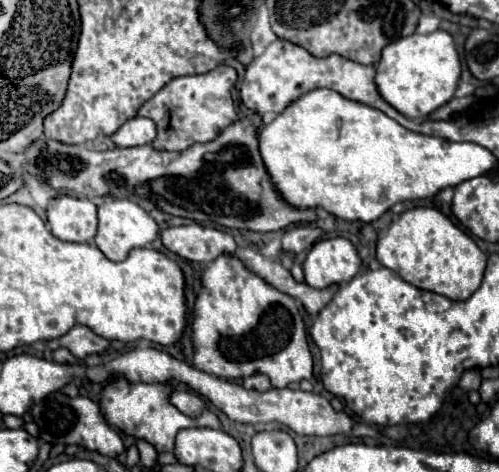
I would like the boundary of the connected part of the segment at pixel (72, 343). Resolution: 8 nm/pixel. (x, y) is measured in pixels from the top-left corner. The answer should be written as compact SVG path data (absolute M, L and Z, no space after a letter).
M73 326L65 336L51 340L49 348L51 350L67 348L73 356L77 356L79 360L85 360L85 356L89 356L89 354L105 352L109 348L109 340L97 336L87 326Z

